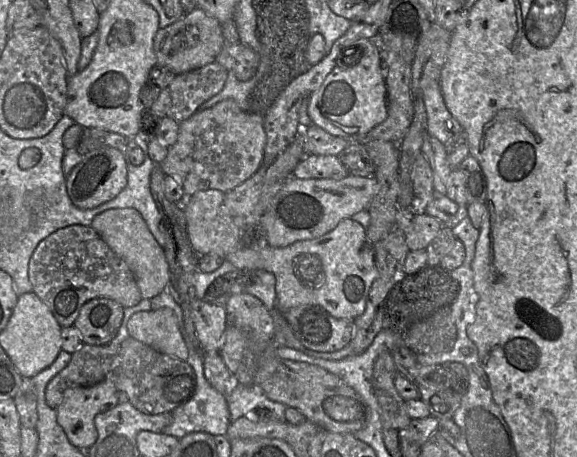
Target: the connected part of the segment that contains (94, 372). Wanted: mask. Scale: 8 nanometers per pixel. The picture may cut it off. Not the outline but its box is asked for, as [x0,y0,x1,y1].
[46,343,120,409]

